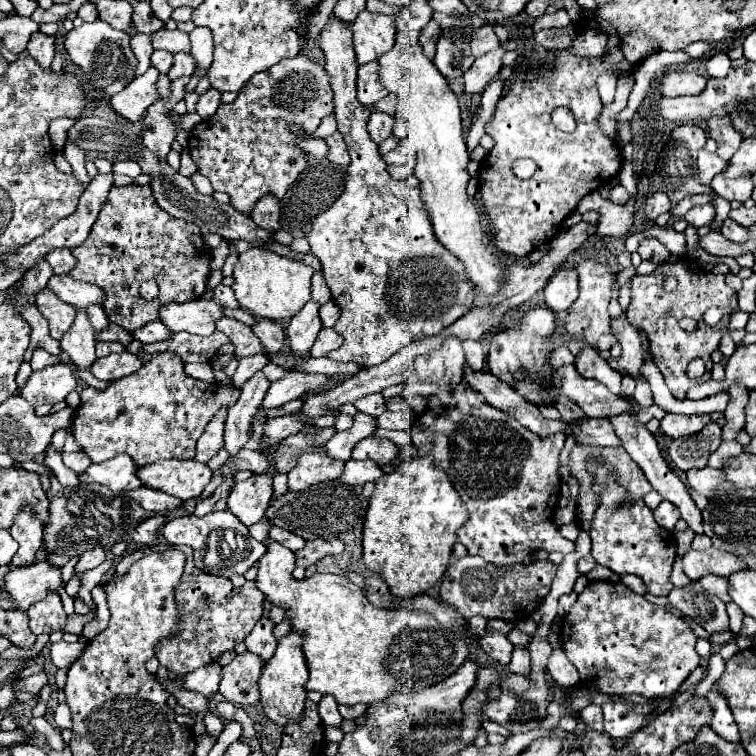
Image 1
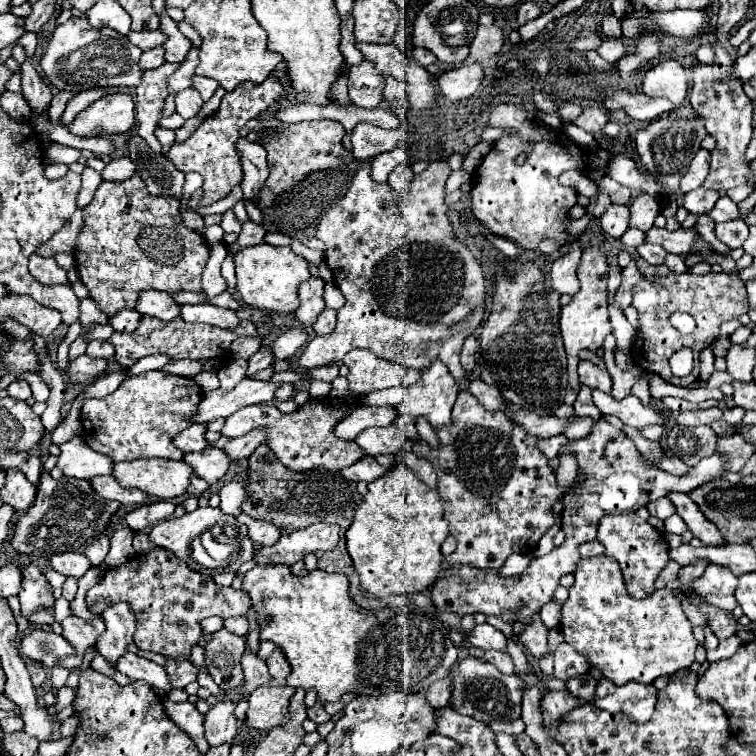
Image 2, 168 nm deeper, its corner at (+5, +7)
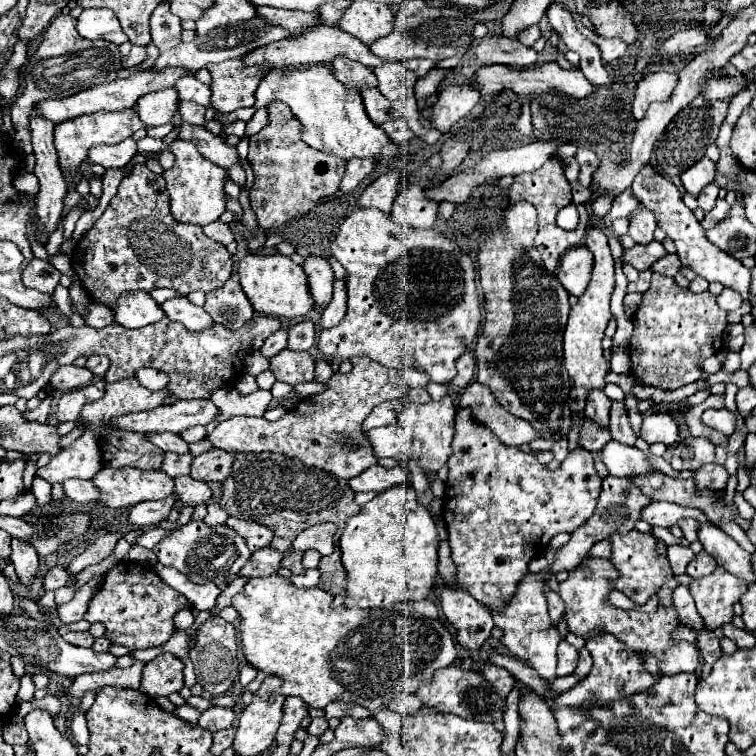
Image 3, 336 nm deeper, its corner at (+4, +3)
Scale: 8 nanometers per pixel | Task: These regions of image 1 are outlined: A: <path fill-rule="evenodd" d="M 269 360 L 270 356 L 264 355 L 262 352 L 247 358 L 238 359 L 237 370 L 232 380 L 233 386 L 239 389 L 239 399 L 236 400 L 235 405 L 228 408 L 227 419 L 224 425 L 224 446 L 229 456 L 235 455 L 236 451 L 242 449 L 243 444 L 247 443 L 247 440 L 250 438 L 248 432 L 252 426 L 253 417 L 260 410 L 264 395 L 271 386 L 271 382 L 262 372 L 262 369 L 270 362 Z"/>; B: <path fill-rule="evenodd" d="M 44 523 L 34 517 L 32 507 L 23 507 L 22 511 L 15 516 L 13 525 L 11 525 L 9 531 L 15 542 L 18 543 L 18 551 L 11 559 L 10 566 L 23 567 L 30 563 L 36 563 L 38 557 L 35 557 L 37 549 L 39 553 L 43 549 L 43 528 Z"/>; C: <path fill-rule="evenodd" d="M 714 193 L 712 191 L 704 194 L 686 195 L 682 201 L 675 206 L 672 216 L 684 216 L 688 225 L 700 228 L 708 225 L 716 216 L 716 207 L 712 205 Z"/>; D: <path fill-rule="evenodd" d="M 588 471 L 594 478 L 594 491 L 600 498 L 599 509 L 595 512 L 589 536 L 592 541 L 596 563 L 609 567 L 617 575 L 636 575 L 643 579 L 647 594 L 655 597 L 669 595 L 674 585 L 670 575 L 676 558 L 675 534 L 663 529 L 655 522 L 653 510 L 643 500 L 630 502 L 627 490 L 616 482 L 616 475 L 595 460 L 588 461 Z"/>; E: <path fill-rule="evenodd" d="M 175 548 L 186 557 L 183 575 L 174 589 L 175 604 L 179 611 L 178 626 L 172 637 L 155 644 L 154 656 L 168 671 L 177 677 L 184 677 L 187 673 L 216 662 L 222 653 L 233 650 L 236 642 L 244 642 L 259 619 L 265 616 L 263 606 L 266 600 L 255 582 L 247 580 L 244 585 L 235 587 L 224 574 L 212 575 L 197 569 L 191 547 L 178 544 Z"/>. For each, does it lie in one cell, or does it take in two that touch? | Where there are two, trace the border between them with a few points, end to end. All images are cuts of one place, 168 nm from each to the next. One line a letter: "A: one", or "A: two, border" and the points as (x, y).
A: two, border (261, 371), (258, 370), (237, 387)
B: one
C: two, border (711, 204), (697, 204), (692, 206), (683, 215)
D: one
E: one

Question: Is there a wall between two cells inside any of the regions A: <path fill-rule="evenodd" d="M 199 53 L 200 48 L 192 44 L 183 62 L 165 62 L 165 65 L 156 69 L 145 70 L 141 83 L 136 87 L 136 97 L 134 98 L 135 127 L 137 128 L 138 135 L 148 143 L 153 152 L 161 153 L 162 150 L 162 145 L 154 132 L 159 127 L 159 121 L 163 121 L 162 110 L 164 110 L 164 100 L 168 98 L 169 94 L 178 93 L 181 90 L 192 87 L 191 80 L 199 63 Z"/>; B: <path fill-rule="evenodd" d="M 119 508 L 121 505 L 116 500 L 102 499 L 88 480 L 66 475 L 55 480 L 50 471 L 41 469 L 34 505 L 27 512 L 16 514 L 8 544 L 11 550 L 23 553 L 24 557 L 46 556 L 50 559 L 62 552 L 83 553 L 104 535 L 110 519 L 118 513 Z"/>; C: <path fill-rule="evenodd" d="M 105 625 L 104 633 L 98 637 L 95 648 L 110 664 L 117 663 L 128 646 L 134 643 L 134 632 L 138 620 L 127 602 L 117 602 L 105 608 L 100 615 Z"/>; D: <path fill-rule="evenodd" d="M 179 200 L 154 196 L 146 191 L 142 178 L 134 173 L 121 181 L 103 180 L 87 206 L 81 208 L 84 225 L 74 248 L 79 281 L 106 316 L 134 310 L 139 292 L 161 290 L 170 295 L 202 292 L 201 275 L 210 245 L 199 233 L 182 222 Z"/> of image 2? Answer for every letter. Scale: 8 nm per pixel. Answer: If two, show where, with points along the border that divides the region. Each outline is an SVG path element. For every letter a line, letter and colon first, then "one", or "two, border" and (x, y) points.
A: two, border (180, 63), (167, 78), (167, 90), (169, 93)
B: one
C: one
D: one

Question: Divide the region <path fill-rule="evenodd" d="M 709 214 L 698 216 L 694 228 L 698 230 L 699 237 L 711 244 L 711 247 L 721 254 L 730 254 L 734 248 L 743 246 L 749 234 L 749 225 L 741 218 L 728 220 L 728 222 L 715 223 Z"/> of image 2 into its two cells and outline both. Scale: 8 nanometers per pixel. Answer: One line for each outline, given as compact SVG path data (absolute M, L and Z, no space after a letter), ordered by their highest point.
M702 214L698 216L698 222L694 225L694 228L698 230L699 237L706 241L708 244L711 244L711 247L717 252L721 254L730 254L731 249L728 249L726 244L720 242L715 233L715 225L716 223L712 220L709 214Z
M741 218L728 220L728 222L719 222L715 225L715 233L720 242L726 244L728 249L734 250L743 246L749 234L749 225Z

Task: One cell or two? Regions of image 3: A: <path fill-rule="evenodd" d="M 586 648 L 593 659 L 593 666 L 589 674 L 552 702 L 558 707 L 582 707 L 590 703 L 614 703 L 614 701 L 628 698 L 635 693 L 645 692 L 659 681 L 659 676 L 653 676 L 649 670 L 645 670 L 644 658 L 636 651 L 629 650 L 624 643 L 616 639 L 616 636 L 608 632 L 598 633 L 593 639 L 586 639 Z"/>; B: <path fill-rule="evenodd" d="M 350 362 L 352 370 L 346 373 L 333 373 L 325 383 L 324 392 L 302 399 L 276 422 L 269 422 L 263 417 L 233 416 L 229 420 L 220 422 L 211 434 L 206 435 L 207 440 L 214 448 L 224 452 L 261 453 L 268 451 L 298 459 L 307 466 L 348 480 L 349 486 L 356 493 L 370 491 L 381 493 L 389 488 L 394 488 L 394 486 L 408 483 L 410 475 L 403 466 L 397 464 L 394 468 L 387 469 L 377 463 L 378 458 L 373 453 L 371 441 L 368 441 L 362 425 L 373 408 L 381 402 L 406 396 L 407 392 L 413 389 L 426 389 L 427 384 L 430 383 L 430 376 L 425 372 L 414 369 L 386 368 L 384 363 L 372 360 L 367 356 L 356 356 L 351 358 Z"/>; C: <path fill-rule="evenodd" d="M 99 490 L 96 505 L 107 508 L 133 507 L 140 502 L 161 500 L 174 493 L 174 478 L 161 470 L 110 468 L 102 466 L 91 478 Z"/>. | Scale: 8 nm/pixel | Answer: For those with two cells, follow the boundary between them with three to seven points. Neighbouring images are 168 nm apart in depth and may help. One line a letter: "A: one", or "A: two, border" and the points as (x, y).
A: one
B: two, border (377, 464), (374, 463), (348, 480)
C: one

